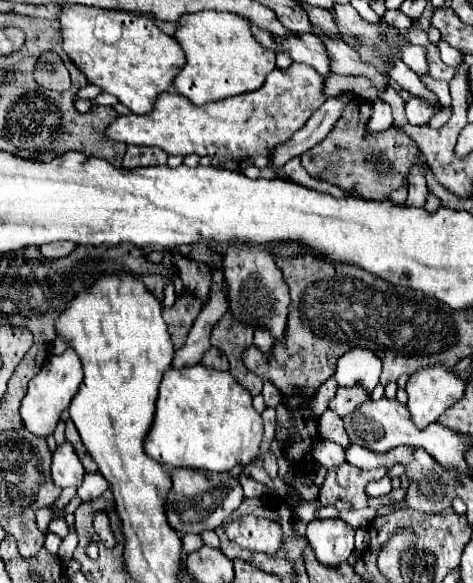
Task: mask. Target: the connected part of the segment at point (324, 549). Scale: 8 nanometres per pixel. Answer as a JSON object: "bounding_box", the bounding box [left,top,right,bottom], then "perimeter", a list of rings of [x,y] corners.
{"bounding_box":[307,519,355,565],"perimeter":[[[315,519],[307,525],[307,541],[323,565],[339,565],[355,551],[353,527],[343,519]]]}

